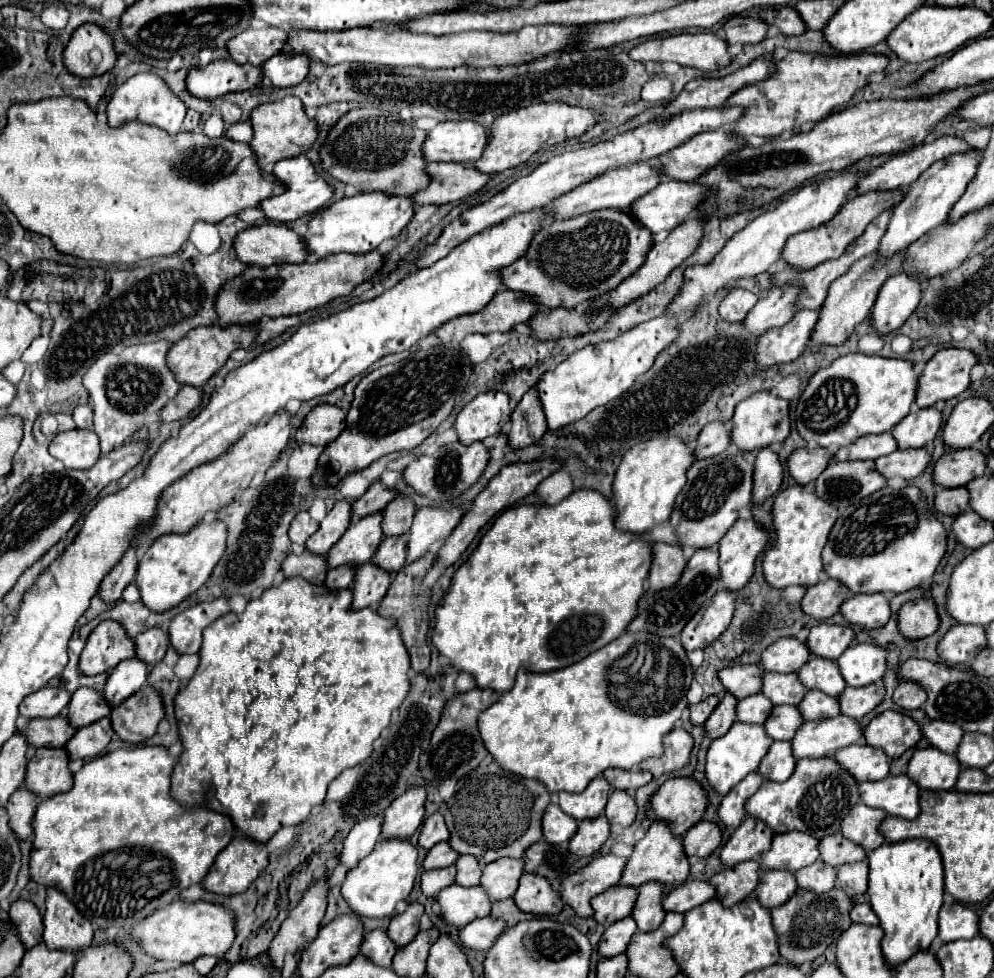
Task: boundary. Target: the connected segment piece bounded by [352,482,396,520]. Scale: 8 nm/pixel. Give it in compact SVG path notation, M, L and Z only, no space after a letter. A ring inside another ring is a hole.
M376 482L376 484L372 484L368 488L368 492L362 498L358 498L356 502L352 502L352 518L360 520L360 518L366 518L370 514L376 514L376 512L384 510L386 504L392 502L394 498L396 498L394 490L382 488L380 482Z

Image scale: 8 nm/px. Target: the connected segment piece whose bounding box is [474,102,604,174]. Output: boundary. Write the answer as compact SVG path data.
M562 102L532 104L526 108L512 110L494 120L494 124L490 128L486 152L482 154L482 160L474 162L474 168L478 168L484 174L498 174L508 168L516 168L542 148L560 144L566 138L582 136L588 128L602 122L602 118L604 118L602 112L596 112L592 108L580 108L580 106L570 106L570 104L562 104Z

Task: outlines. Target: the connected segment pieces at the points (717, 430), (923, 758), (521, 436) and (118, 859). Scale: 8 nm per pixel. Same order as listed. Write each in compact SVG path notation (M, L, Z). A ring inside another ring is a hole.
M710 422L696 438L694 458L710 458L730 446L730 430L722 422Z
M924 748L924 750L916 750L914 756L910 758L906 776L914 780L920 790L952 790L960 770L962 768L954 754L942 754L938 748Z
M530 388L512 412L510 430L508 430L508 446L512 450L520 450L530 444L536 444L546 430L548 428L546 428L542 406L538 402L538 392L536 388Z
M162 746L120 748L92 758L74 774L72 790L56 794L38 804L32 828L30 880L44 888L62 890L70 902L98 928L132 928L156 908L170 904L178 894L198 884L210 870L216 854L234 836L230 818L206 810L186 810L170 798L170 774L176 760Z

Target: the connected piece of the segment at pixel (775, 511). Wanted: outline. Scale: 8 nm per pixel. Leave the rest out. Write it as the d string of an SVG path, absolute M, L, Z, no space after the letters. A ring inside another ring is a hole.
M790 486L782 490L772 506L774 542L764 552L762 570L764 578L774 588L786 586L814 586L822 580L822 560L820 552L826 544L828 532L834 526L838 512L834 506L826 504L814 494L812 486Z

